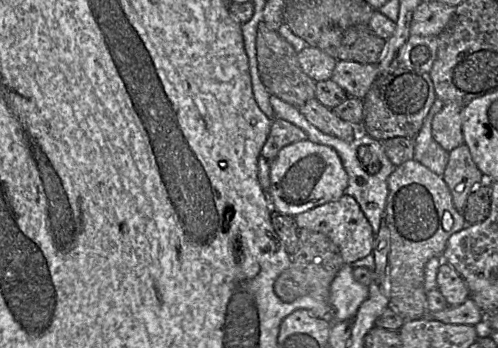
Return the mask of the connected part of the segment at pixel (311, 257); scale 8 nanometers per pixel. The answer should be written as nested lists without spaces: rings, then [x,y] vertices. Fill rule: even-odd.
[[[298,228],[298,248],[292,255],[290,267],[275,281],[274,291],[287,303],[303,296],[328,302],[331,283],[344,265],[339,248],[327,236]]]

